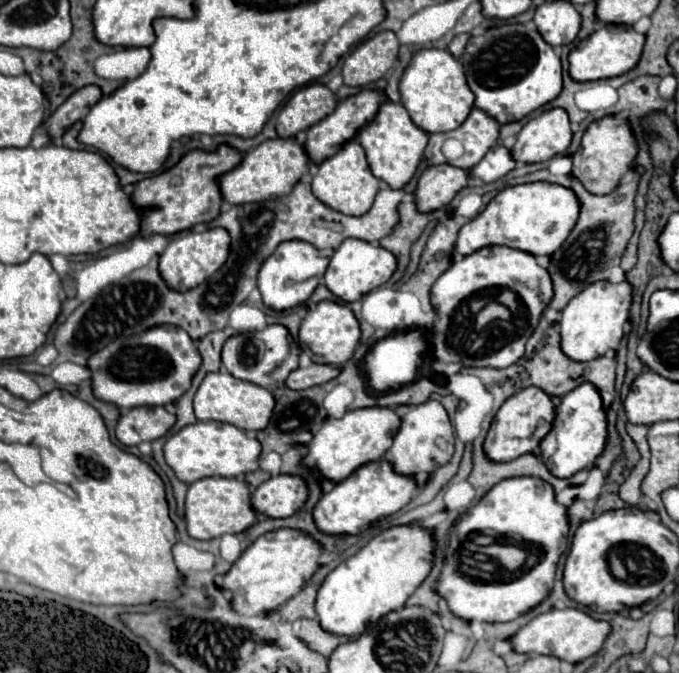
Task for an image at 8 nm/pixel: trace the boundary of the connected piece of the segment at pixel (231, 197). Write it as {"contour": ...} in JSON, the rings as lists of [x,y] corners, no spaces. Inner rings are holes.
{"contour":[[[276,138],[276,140],[266,140],[260,146],[256,146],[252,152],[244,154],[240,160],[240,166],[232,168],[226,174],[220,174],[218,186],[222,200],[226,200],[232,206],[242,206],[248,202],[262,202],[262,200],[272,200],[280,198],[284,194],[290,194],[294,184],[302,178],[302,174],[308,170],[310,162],[308,156],[294,138]]]}

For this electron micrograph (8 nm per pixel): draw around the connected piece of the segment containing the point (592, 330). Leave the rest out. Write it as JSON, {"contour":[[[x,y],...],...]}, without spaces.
{"contour":[[[594,282],[586,286],[578,296],[574,296],[560,318],[560,348],[574,362],[588,362],[604,356],[608,350],[616,350],[624,334],[624,324],[630,318],[632,286],[628,282],[610,284]]]}

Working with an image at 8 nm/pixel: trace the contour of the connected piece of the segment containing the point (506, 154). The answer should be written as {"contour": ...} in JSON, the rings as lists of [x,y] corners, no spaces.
{"contour":[[[494,144],[486,152],[486,156],[468,170],[468,174],[470,174],[470,178],[478,178],[488,184],[488,182],[496,182],[498,178],[506,176],[510,170],[514,170],[514,166],[516,166],[516,162],[510,156],[510,150],[500,144]]]}

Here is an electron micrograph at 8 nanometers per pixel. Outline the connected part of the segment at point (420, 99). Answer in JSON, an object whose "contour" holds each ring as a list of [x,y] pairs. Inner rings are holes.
{"contour":[[[422,48],[412,56],[408,68],[400,78],[400,96],[414,124],[428,134],[450,132],[458,128],[474,104],[474,94],[466,84],[460,62],[448,50],[438,48]]]}

